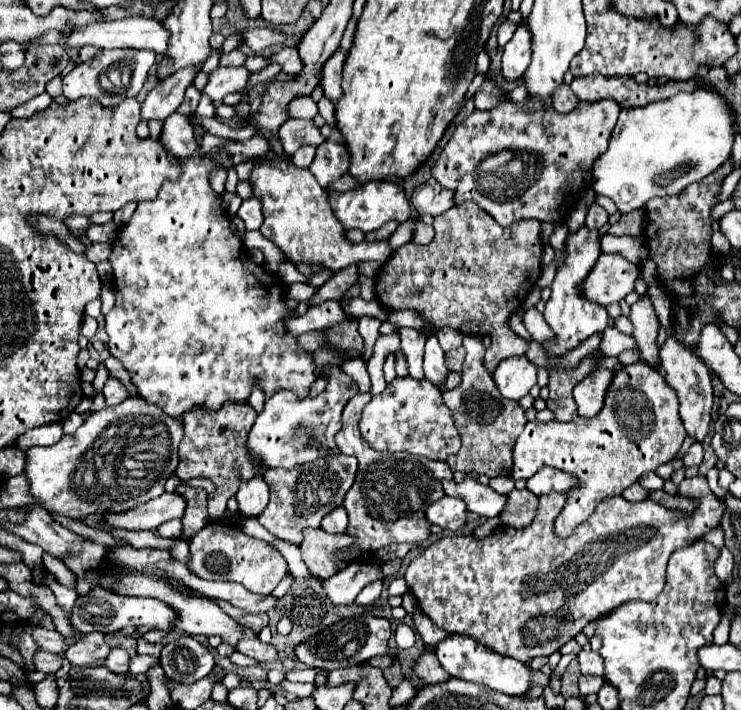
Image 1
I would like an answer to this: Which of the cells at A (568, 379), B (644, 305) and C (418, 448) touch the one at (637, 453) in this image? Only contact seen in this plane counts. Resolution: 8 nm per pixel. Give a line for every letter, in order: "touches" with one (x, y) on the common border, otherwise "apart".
A: touches (564, 423)
B: touches (649, 364)
C: apart

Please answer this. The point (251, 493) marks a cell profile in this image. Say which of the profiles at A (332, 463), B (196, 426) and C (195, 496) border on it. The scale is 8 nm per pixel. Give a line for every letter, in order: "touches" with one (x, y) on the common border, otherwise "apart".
A: touches (269, 494)
B: touches (242, 481)
C: apart

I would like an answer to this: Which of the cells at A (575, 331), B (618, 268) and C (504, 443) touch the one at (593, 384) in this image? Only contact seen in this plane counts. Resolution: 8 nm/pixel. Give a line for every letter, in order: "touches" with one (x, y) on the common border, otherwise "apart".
A: apart
B: apart
C: apart

